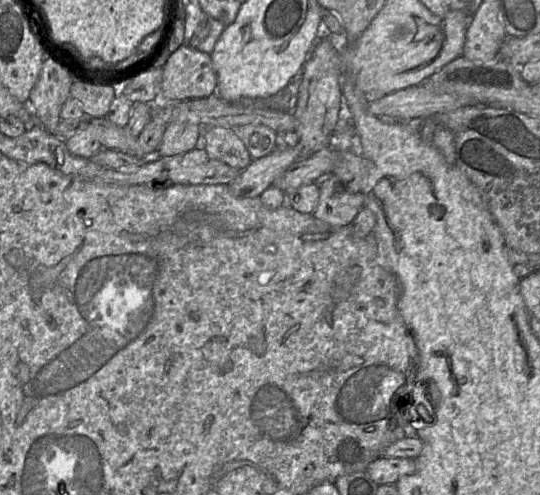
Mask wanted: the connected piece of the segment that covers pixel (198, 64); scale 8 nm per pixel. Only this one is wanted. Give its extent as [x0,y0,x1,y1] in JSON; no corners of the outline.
[159,44,216,101]

